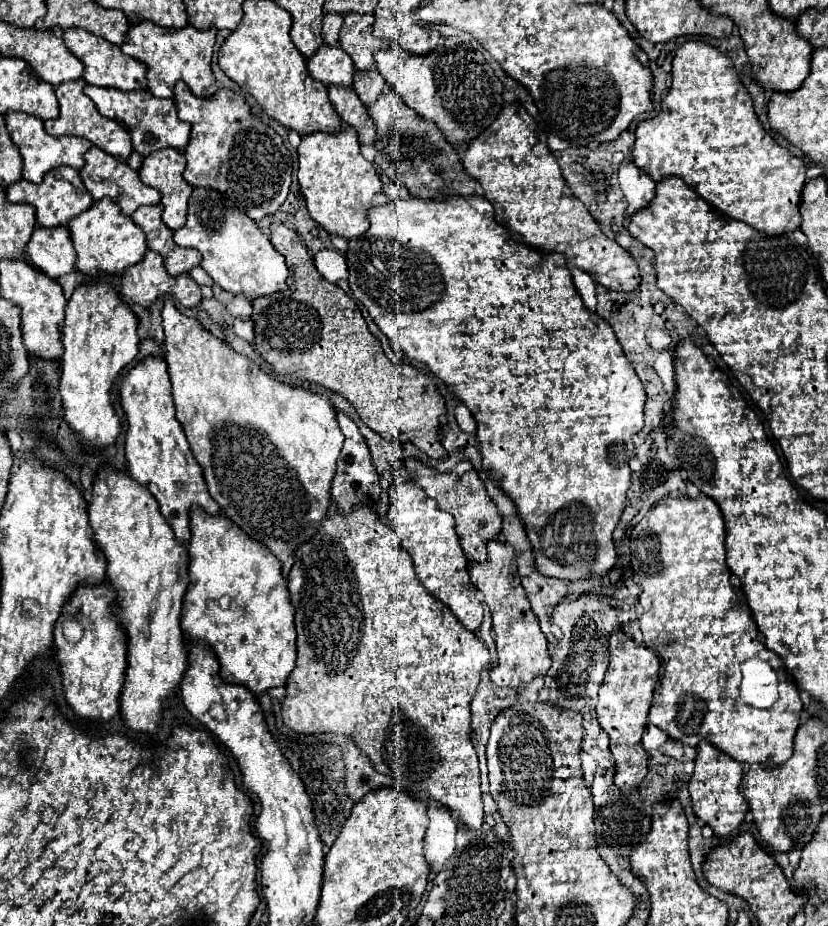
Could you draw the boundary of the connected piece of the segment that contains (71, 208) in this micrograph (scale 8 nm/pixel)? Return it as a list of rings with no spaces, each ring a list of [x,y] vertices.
[[[56,168],[44,176],[42,184],[32,184],[28,180],[20,180],[6,188],[6,198],[14,204],[30,204],[36,208],[36,222],[44,228],[56,228],[56,226],[68,226],[72,218],[86,212],[92,206],[92,196],[86,192],[84,182],[78,174],[78,170],[70,168]]]

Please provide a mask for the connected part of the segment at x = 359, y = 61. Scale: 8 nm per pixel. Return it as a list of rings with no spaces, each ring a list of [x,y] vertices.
[[[346,14],[340,28],[340,48],[352,58],[356,70],[374,70],[374,52],[388,48],[388,40],[372,36],[372,14]]]

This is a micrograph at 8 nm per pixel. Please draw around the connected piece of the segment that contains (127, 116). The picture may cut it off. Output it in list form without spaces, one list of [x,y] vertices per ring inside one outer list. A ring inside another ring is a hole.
[[[86,84],[84,92],[88,98],[96,104],[98,112],[122,126],[128,128],[132,136],[132,146],[140,156],[150,156],[156,150],[162,148],[174,148],[178,152],[184,152],[190,140],[190,124],[180,122],[176,116],[176,106],[170,98],[158,100],[150,94],[150,90],[136,90],[136,92],[122,92],[116,88],[100,88]]]

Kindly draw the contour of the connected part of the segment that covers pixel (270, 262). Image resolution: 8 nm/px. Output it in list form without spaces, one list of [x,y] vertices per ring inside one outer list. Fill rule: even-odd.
[[[194,188],[188,200],[186,224],[174,232],[174,242],[182,248],[196,248],[202,254],[200,266],[222,290],[234,296],[246,296],[248,300],[254,300],[282,292],[288,286],[288,268],[284,256],[274,250],[254,220],[242,214],[216,190]]]

